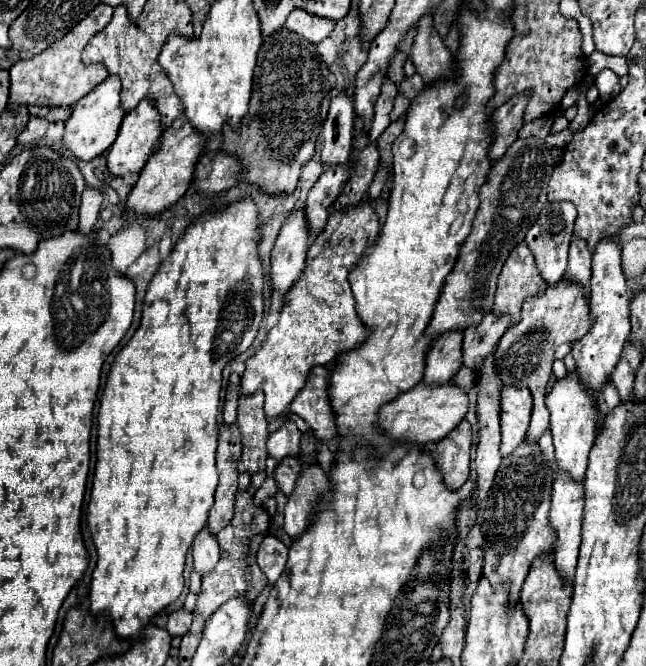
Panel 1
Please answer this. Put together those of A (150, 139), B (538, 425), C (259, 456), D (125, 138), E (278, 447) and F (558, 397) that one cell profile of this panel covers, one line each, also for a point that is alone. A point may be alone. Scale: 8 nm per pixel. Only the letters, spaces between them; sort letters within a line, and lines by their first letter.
A D
B
C
E
F

